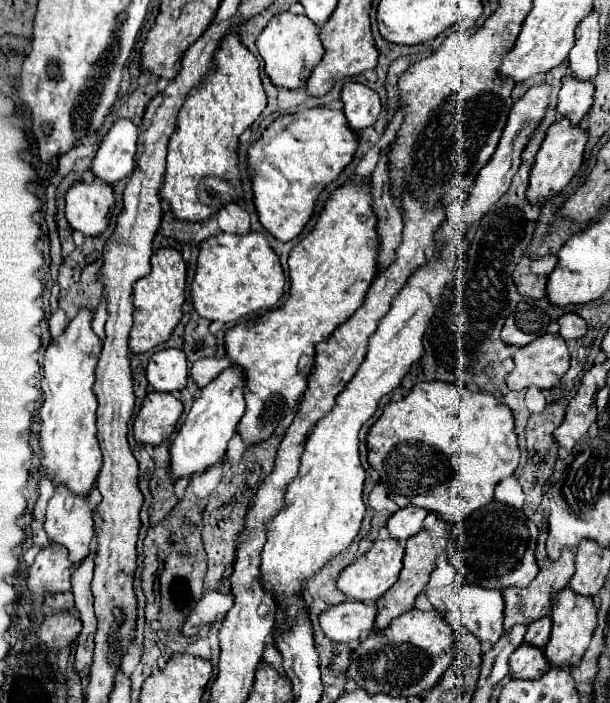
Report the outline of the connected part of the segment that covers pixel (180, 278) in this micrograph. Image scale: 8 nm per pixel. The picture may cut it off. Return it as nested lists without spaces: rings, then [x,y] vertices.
[[[159,248],[151,258],[151,272],[149,276],[141,278],[133,286],[133,328],[129,338],[131,352],[147,352],[157,344],[169,340],[171,332],[175,330],[177,322],[181,320],[183,312],[181,306],[185,302],[185,282],[187,282],[187,266],[183,256],[175,248]]]

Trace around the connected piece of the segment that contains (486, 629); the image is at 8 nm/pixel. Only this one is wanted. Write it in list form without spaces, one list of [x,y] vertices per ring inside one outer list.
[[[463,584],[451,594],[451,616],[481,642],[497,642],[503,634],[503,596],[473,584]]]

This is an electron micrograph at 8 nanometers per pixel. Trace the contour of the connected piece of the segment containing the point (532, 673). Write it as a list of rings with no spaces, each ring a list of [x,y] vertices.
[[[521,644],[511,654],[509,664],[511,664],[513,678],[527,678],[527,680],[535,680],[551,668],[547,658],[543,656],[543,650],[529,646],[529,644]]]

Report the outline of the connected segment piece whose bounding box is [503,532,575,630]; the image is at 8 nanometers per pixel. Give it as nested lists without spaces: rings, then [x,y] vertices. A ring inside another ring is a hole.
[[[541,532],[539,540],[537,540],[537,548],[535,548],[535,558],[537,558],[537,564],[549,564],[549,568],[543,566],[539,570],[539,574],[535,576],[535,580],[527,588],[503,590],[503,596],[505,596],[505,630],[509,630],[515,624],[531,624],[531,622],[539,620],[541,616],[551,614],[551,604],[553,604],[555,592],[565,588],[569,584],[571,576],[575,574],[575,552],[573,552],[573,548],[565,548],[561,552],[559,560],[549,560],[549,556],[545,552],[545,540],[547,540],[547,532]]]

